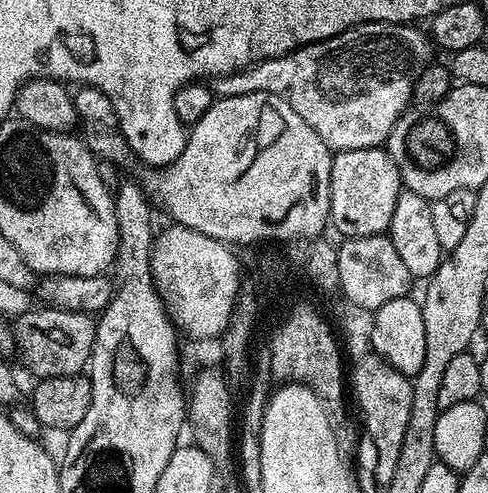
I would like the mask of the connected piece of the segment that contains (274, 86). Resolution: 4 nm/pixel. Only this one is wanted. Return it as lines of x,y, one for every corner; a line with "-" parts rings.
363,23
325,39
323,43
311,43
288,55
263,59
232,75
215,76
210,86
220,97
269,91
286,99
294,113
298,113
298,117
302,117
302,121
306,121
306,125
310,125
333,152
378,147
387,144
388,134
394,129
398,117
409,110
413,102
416,79
433,62
434,44
418,28
406,23

